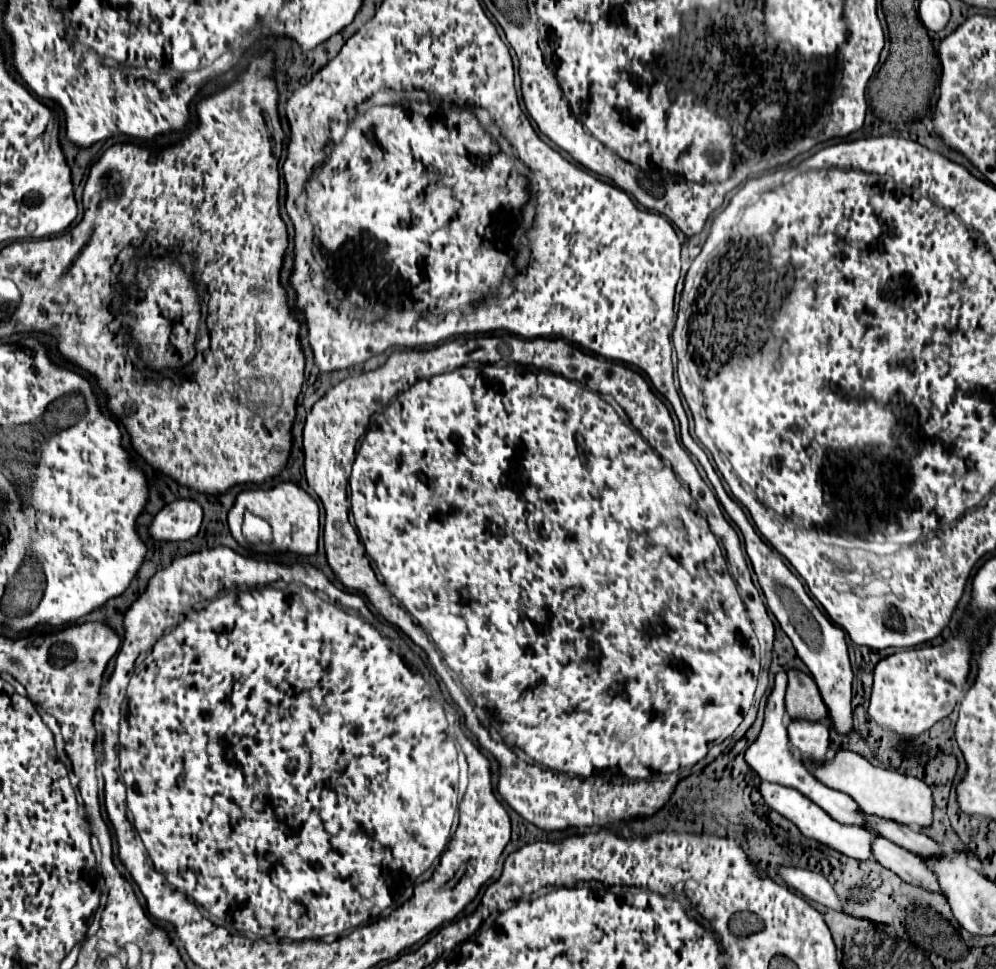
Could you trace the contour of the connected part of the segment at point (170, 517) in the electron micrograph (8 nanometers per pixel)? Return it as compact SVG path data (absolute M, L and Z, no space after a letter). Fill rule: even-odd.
M175 500L167 504L149 526L149 534L161 542L189 540L199 532L203 510L195 500Z

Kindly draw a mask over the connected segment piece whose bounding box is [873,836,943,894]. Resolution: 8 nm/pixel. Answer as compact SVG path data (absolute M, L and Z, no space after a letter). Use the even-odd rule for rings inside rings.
M877 836L877 838L873 838L873 856L887 870L895 870L895 874L901 880L905 880L907 884L925 888L929 892L943 894L937 874L917 854L893 844L887 838Z

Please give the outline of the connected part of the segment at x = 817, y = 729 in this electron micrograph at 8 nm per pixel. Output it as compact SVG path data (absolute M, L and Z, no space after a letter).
M791 720L789 742L805 764L823 764L829 750L829 730L821 722Z

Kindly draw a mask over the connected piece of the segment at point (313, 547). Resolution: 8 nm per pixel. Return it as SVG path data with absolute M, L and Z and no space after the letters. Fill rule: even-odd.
M281 482L281 484L277 484L275 488L269 488L269 490L257 488L257 490L241 492L237 496L233 508L229 510L229 530L241 546L247 546L247 542L241 534L241 524L243 524L245 510L249 510L255 516L261 516L273 528L273 544L269 546L269 550L265 550L267 554L271 554L271 552L291 552L291 554L297 554L297 556L313 556L317 552L319 506L297 484Z

